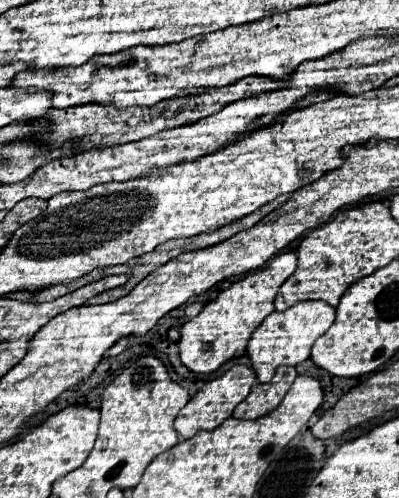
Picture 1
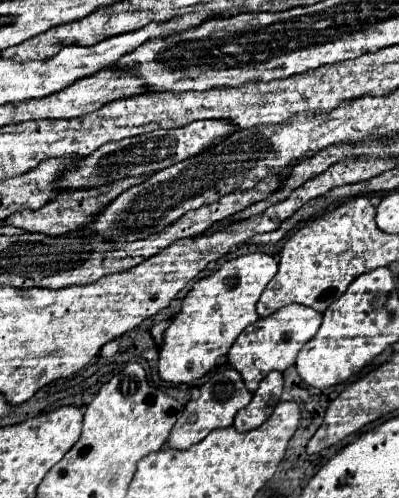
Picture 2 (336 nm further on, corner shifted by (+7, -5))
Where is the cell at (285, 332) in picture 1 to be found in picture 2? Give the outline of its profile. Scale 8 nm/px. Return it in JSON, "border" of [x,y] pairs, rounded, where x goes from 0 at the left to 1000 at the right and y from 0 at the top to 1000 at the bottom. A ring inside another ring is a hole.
{"border":[[[719,612],[694,629],[629,649],[584,689],[569,713],[574,729],[604,749],[619,781],[634,789],[674,745],[714,745],[719,737],[739,733],[744,709],[774,681],[789,677],[799,657],[805,657],[805,629],[764,612]]]}

